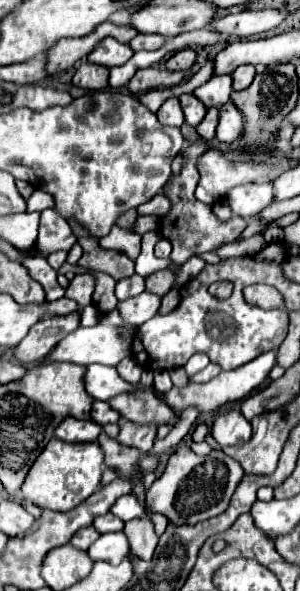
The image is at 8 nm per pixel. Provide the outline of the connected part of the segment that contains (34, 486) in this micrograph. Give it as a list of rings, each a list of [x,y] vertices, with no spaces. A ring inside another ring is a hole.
[[[51,438],[45,450],[39,454],[27,480],[21,488],[25,500],[37,504],[39,508],[51,508],[59,512],[73,510],[83,500],[87,500],[101,484],[101,474],[105,466],[105,454],[97,442],[61,442],[59,438]]]

